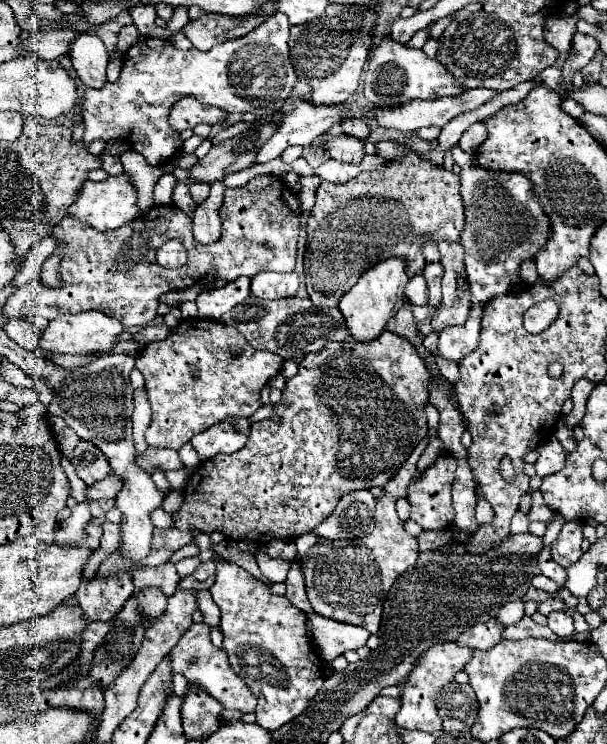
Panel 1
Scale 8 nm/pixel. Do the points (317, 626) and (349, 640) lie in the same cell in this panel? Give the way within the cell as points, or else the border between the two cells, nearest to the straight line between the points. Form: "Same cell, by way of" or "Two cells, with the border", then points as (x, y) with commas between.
Same cell, by way of (333, 633)

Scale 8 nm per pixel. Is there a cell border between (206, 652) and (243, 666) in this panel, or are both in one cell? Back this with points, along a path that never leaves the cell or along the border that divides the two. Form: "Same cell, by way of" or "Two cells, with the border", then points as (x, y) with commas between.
Two cells, with the border (223, 648), (223, 651), (227, 654), (231, 669), (245, 681), (251, 693), (256, 695), (258, 703), (254, 713)

